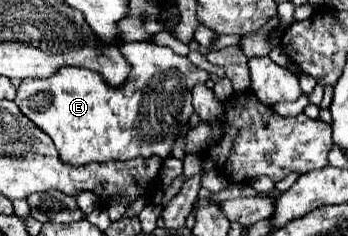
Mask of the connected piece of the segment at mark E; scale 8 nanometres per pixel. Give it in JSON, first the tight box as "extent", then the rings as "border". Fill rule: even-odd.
{"extent":[16,41,210,165],"border":[[[152,41],[122,43],[120,53],[132,67],[130,77],[120,87],[106,85],[100,73],[80,67],[62,67],[52,77],[42,81],[26,79],[18,87],[16,105],[50,135],[60,159],[70,165],[152,155],[168,159],[182,125],[194,113],[192,87],[210,79],[210,73],[192,65],[188,57],[180,57],[170,47]]]}

